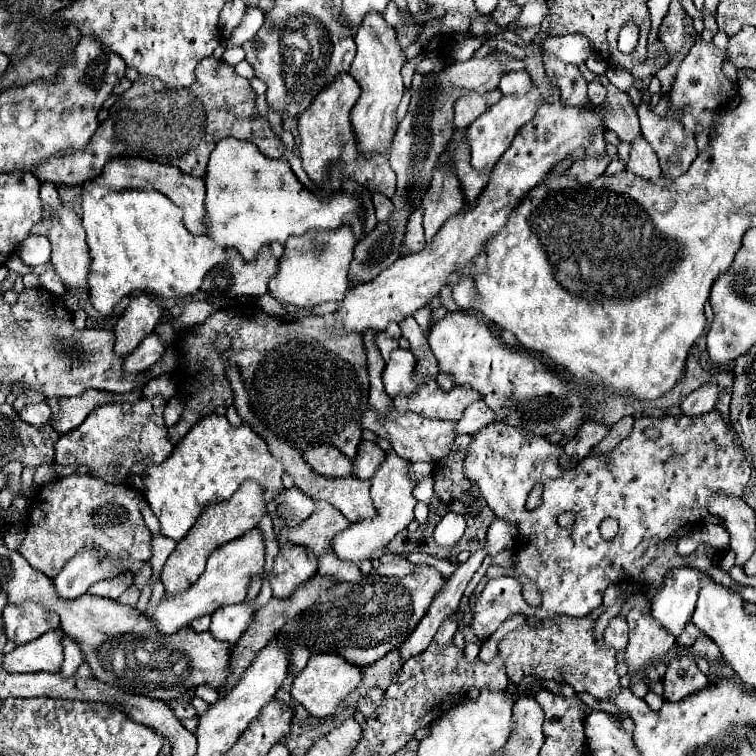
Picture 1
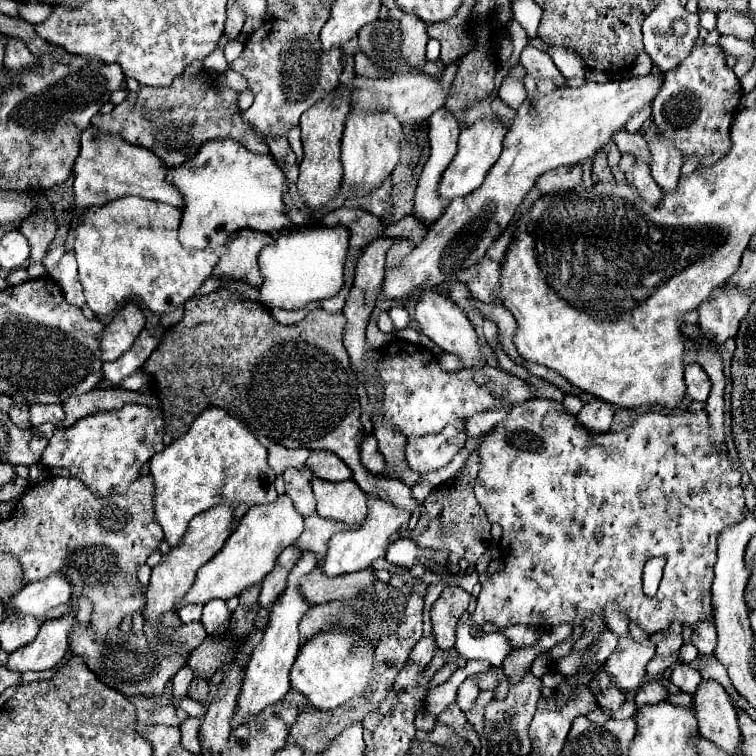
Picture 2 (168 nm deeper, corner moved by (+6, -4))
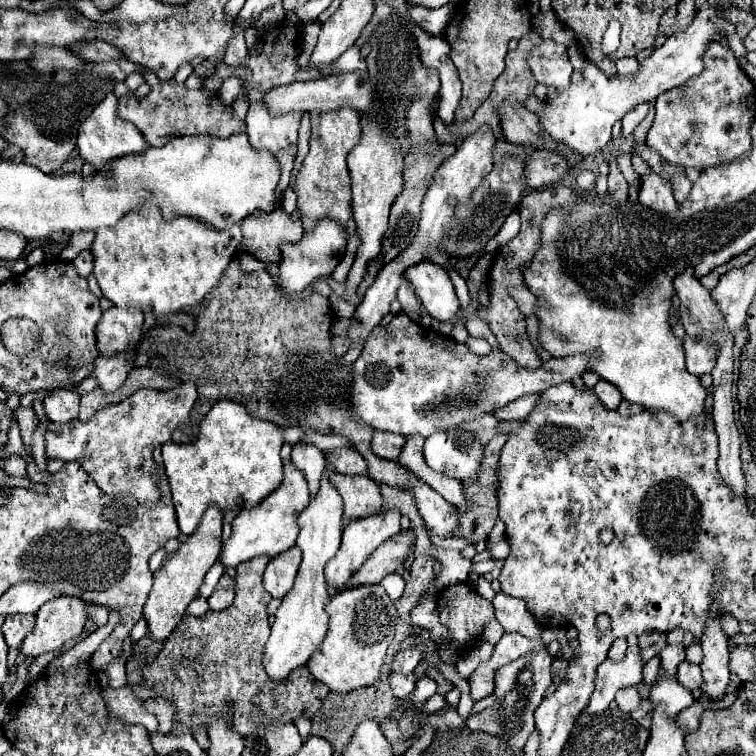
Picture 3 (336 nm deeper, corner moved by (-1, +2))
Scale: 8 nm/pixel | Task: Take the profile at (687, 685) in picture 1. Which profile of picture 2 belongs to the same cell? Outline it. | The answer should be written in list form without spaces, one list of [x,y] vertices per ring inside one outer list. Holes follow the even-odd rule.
[[[680,663],[680,665],[674,667],[674,671],[670,675],[670,683],[674,683],[680,691],[694,695],[696,689],[698,689],[698,685],[702,683],[702,677],[700,677],[700,673],[696,669]]]

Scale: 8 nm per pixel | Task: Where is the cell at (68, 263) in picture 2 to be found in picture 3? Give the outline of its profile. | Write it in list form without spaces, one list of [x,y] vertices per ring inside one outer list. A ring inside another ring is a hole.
[[[81,251],[77,257],[75,257],[75,261],[73,261],[73,265],[77,267],[77,273],[79,275],[89,275],[91,271],[93,271],[93,255],[91,255],[91,251]]]

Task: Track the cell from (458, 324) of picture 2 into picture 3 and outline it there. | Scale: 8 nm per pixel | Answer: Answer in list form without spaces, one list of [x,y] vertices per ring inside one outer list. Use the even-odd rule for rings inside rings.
[[[423,261],[405,271],[407,281],[419,295],[425,311],[439,321],[451,321],[457,317],[461,309],[455,287],[447,275],[447,271],[431,261]]]

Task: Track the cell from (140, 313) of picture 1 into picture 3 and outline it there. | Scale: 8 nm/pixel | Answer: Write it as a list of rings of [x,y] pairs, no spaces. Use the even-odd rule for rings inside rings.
[[[111,307],[103,311],[97,327],[95,339],[101,355],[117,355],[133,349],[141,339],[143,311],[137,307]]]

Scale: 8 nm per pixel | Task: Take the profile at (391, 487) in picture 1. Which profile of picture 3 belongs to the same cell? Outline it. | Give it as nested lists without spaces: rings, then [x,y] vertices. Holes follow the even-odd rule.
[[[381,511],[377,515],[371,515],[367,519],[359,519],[357,523],[349,523],[345,529],[343,529],[343,541],[341,541],[341,547],[337,551],[337,555],[327,563],[325,567],[325,579],[327,579],[327,587],[331,591],[339,589],[341,585],[345,585],[353,573],[359,571],[359,567],[365,563],[365,559],[387,539],[391,539],[393,535],[397,535],[401,531],[399,527],[399,519],[401,519],[401,513],[399,511]]]

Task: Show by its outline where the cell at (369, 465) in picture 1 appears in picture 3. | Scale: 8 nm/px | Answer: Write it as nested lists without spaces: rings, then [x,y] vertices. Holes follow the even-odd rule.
[[[375,431],[373,441],[371,441],[371,449],[377,457],[381,459],[391,459],[395,461],[403,449],[403,441],[405,435],[395,435],[395,433],[387,433],[387,431]]]

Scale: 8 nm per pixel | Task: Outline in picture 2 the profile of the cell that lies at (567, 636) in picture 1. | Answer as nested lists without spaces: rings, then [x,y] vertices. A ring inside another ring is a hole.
[[[590,681],[588,683],[590,691],[596,695],[596,701],[602,709],[608,709],[608,711],[614,711],[622,705],[624,701],[624,693],[620,689],[600,689],[596,681]]]

